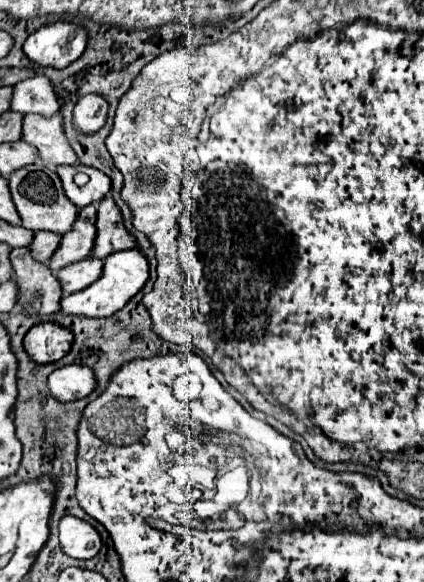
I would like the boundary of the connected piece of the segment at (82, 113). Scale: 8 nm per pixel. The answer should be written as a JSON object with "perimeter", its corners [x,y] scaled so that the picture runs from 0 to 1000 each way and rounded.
{"perimeter":[[[233,162],[196,165],[172,189],[172,216],[191,230],[224,230],[248,216],[252,175]]]}

